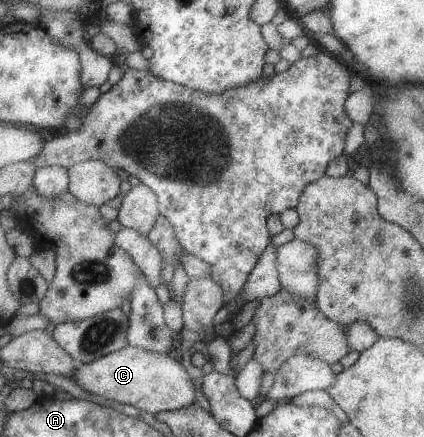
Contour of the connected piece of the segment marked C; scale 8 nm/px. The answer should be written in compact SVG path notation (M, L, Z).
M131 344L91 363L79 363L78 375L73 381L90 393L123 405L133 405L154 416L161 412L180 410L196 402L197 389L193 377L181 361L167 355L167 352L154 352Z

